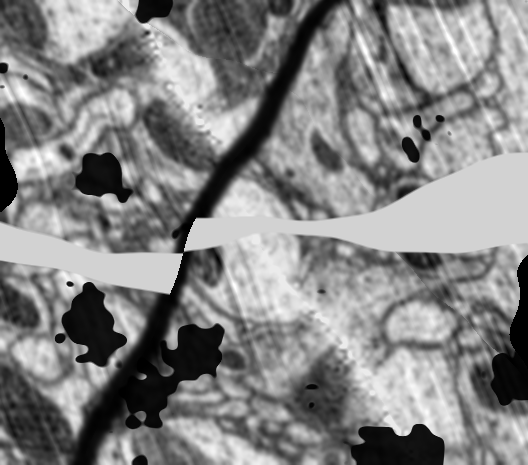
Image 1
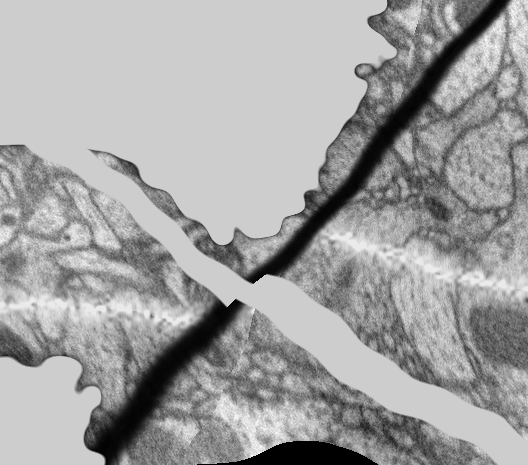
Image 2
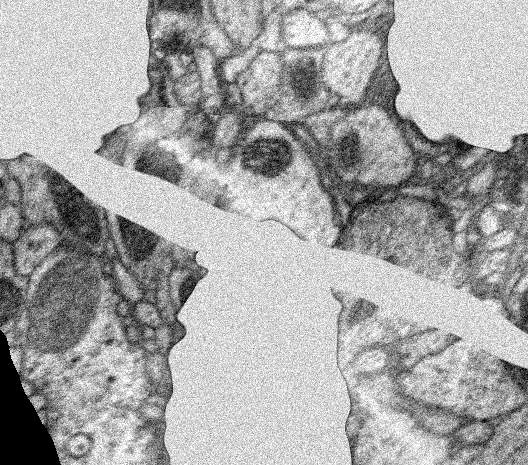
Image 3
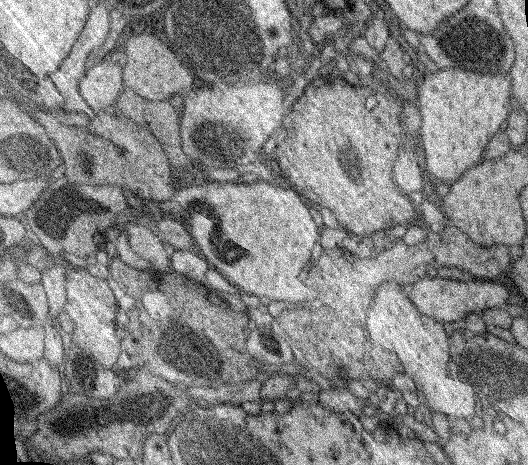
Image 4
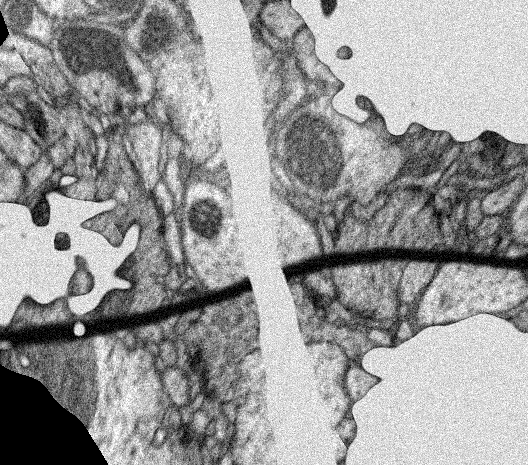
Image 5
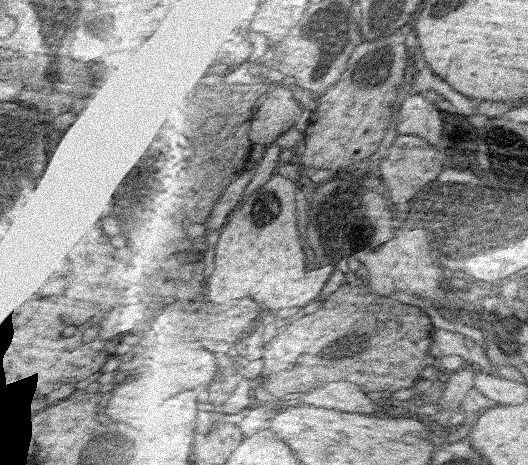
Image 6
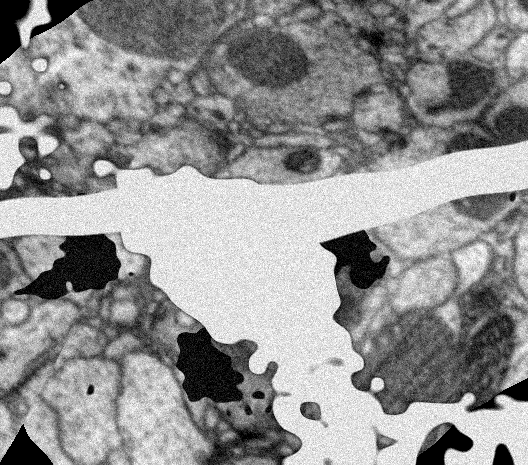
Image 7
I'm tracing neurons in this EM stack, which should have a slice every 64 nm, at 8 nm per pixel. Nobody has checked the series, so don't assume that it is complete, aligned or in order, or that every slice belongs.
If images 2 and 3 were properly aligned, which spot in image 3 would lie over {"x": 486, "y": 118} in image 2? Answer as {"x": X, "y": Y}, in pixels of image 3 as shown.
{"x": 427, "y": 423}

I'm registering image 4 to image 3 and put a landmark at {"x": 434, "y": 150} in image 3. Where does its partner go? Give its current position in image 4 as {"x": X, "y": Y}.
{"x": 263, "y": 63}

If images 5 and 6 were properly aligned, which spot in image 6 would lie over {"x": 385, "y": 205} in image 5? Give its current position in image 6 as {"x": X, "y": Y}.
{"x": 393, "y": 297}

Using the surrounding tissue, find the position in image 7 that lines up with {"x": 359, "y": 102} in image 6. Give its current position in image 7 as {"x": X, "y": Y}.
{"x": 452, "y": 211}

